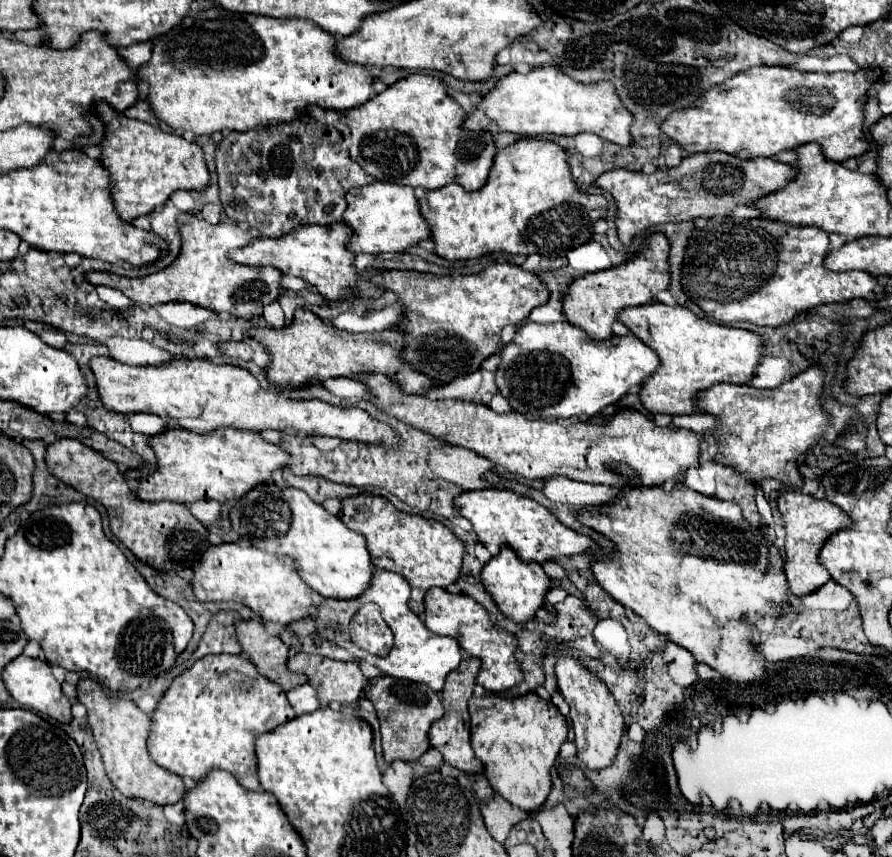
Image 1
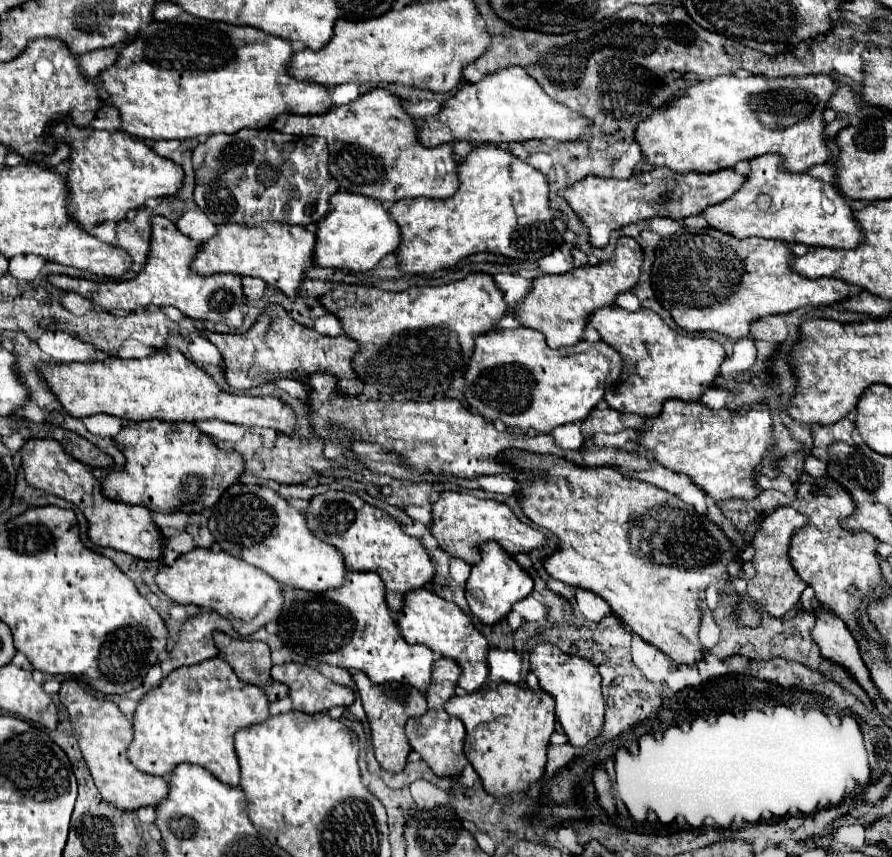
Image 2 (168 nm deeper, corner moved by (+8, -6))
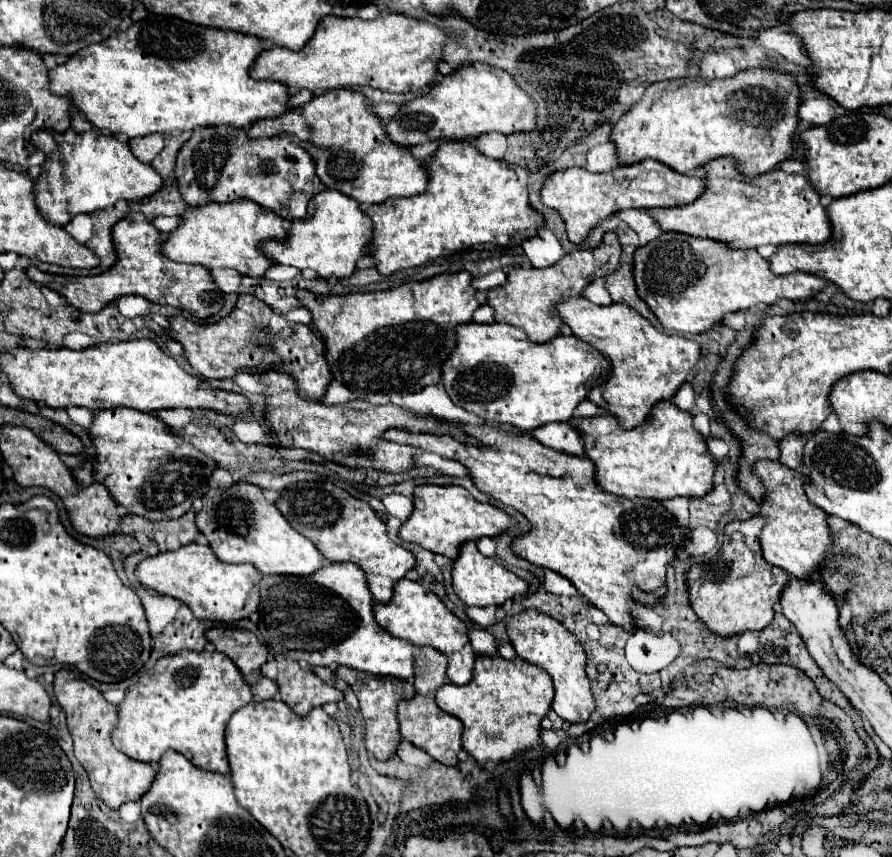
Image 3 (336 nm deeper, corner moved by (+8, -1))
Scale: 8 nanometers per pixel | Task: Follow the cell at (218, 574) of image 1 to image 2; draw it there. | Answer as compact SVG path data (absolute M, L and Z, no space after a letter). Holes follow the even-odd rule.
M195 548L187 554L181 554L171 566L163 566L157 576L155 576L159 588L173 600L185 606L203 606L203 608L211 608L217 614L225 616L227 620L231 620L231 624L235 626L235 630L239 630L239 634L247 636L257 632L259 628L263 628L267 622L277 620L281 610L283 610L283 588L279 586L279 582L275 582L269 574L263 574L263 570L227 554L225 550L211 550L211 548Z

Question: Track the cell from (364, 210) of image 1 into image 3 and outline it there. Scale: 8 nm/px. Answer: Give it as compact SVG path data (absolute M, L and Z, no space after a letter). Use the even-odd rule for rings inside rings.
M323 189L309 201L307 215L291 223L285 239L263 241L259 249L273 263L291 265L295 269L311 269L317 273L319 279L329 281L331 277L345 279L355 273L355 263L359 257L365 255L365 245L369 237L371 219L361 211L359 203L351 201L349 197L343 197L339 191Z

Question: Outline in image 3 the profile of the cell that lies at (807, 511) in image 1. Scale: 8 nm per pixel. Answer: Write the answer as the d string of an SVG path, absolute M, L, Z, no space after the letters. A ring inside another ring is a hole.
M763 517L747 521L731 521L723 529L721 555L709 565L691 565L685 573L689 605L705 627L719 637L733 637L745 631L761 631L773 621L773 605L779 601L779 589L787 585L787 571L767 565L759 553L757 535L763 527Z

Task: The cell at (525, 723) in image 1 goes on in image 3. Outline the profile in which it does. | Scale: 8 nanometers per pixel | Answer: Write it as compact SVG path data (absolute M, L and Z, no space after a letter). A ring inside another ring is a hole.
M477 655L473 677L467 685L443 685L435 693L437 705L455 715L463 723L463 749L485 767L489 761L499 763L511 759L517 751L537 747L541 743L541 719L551 709L553 683L551 677L521 657L503 659L495 655Z

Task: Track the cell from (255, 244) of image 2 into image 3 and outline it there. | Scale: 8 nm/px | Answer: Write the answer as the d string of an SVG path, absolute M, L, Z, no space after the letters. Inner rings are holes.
M251 199L197 205L189 207L181 215L179 227L169 233L159 251L177 263L195 263L207 269L227 267L239 271L241 275L263 277L271 261L259 251L259 245L267 239L283 239L287 235L285 225L287 223L279 215L255 205Z

